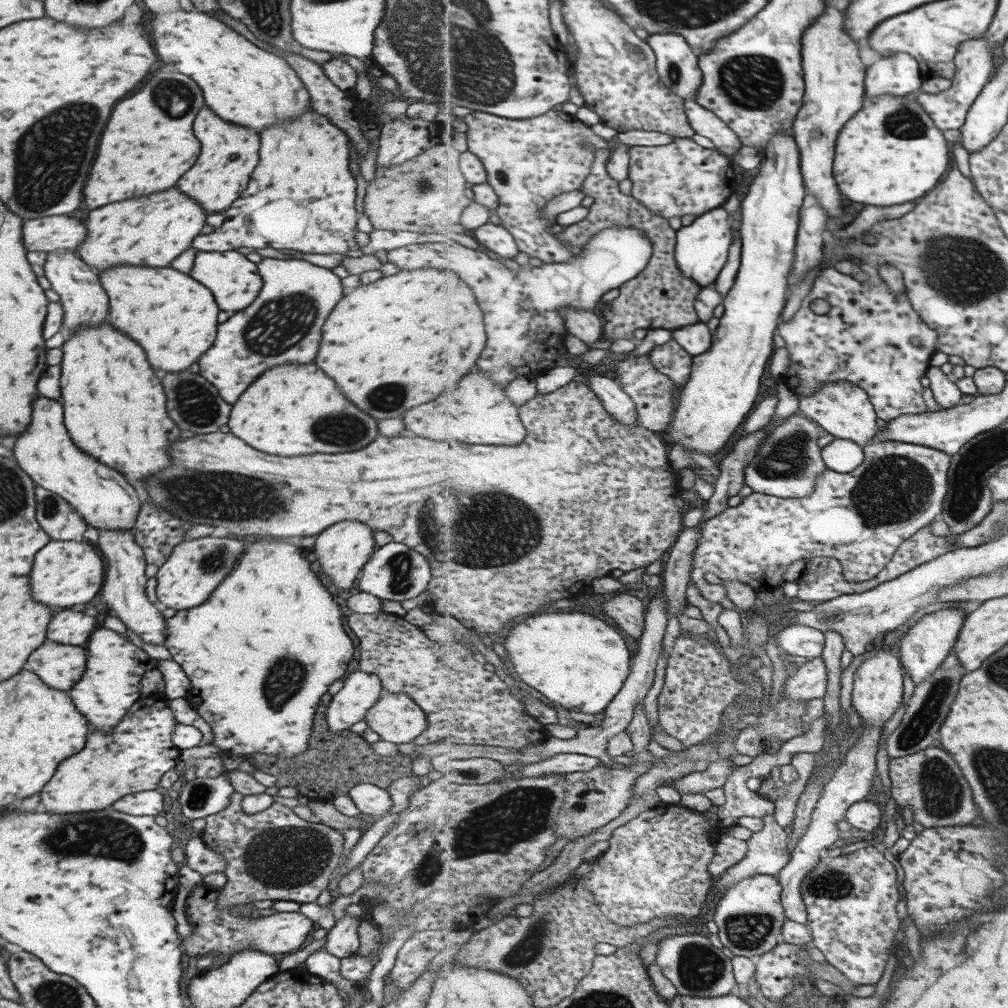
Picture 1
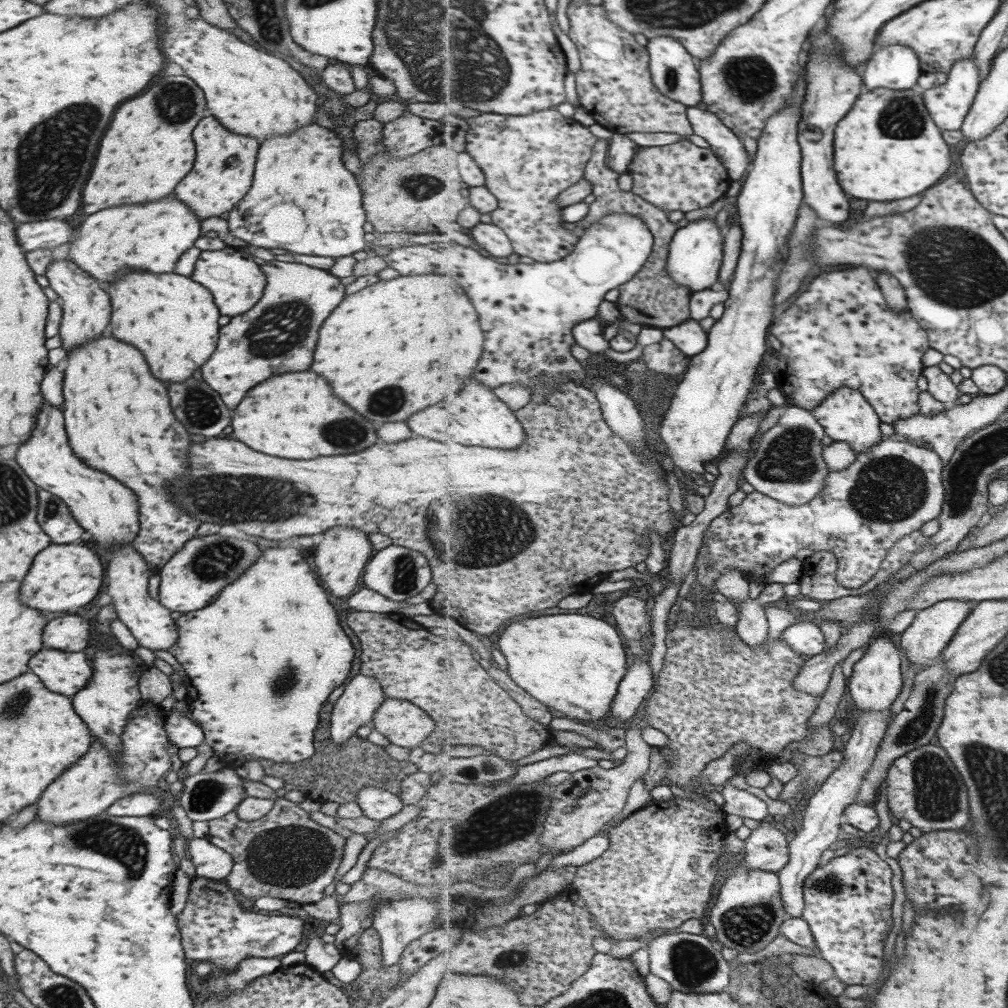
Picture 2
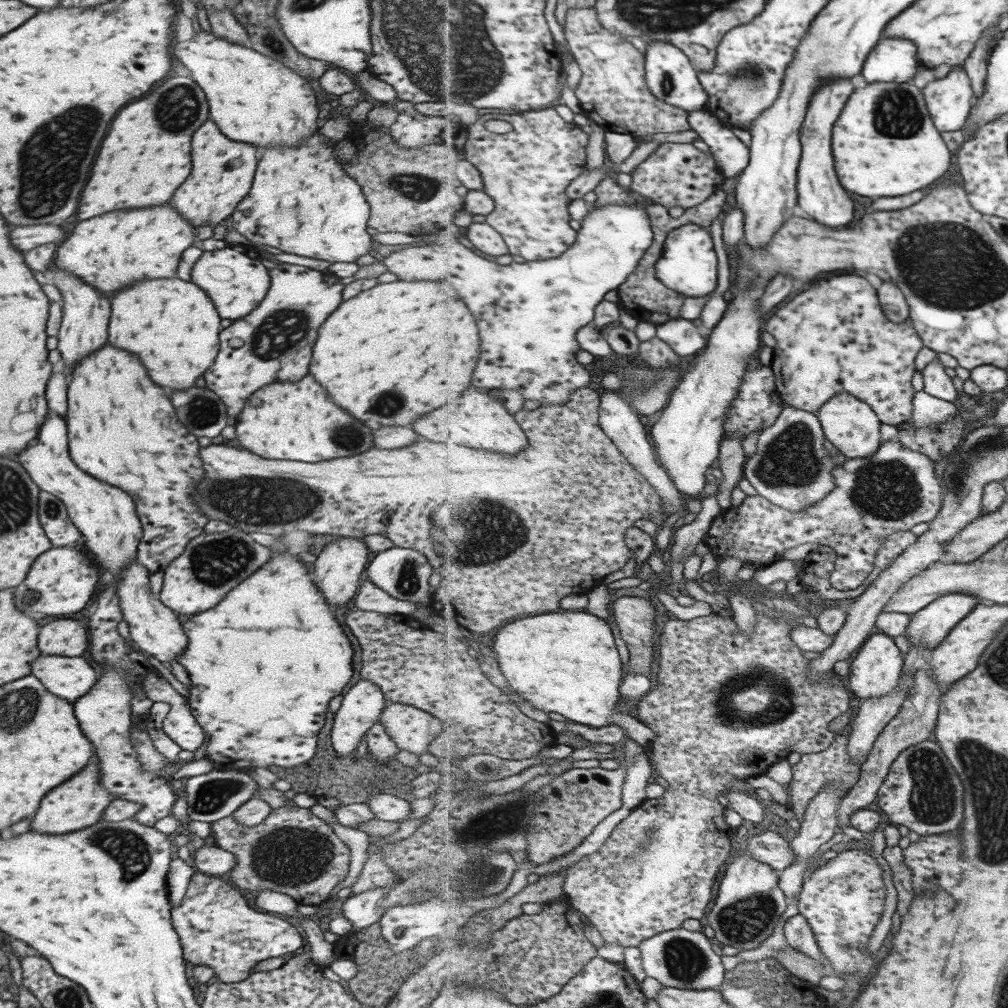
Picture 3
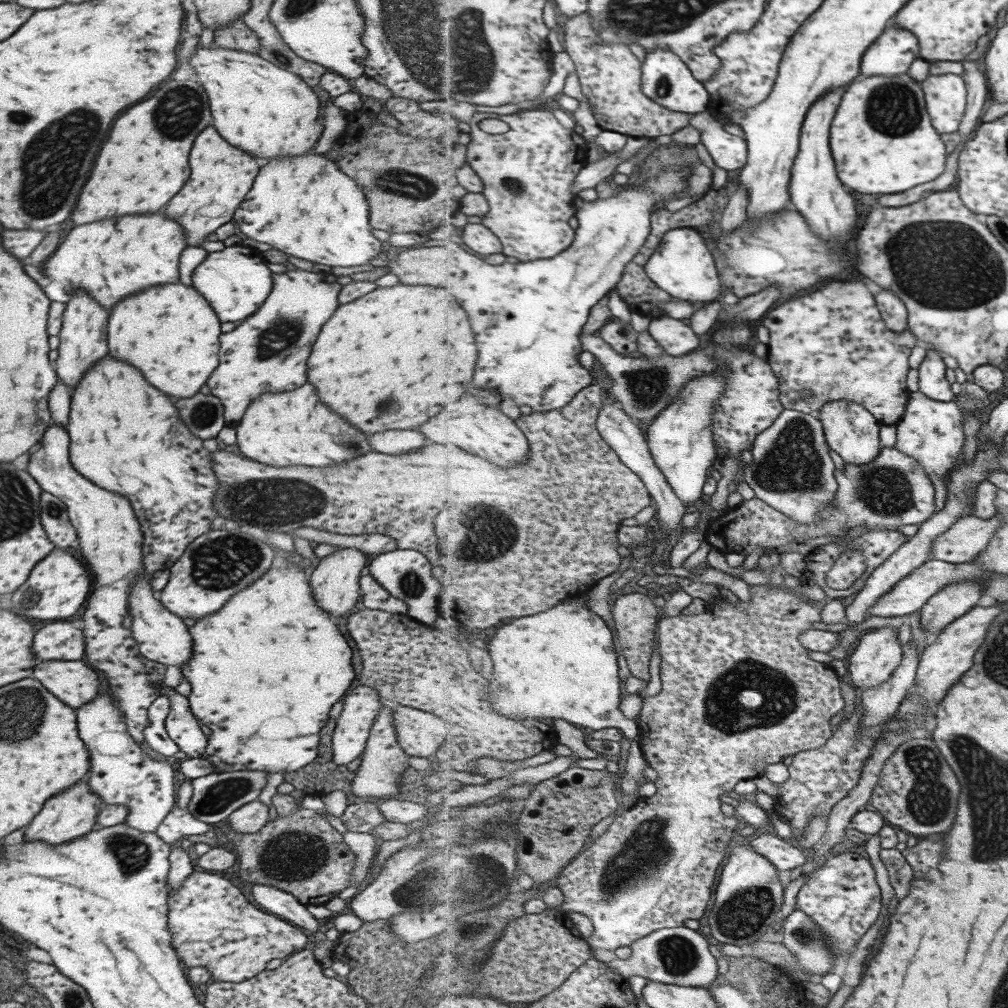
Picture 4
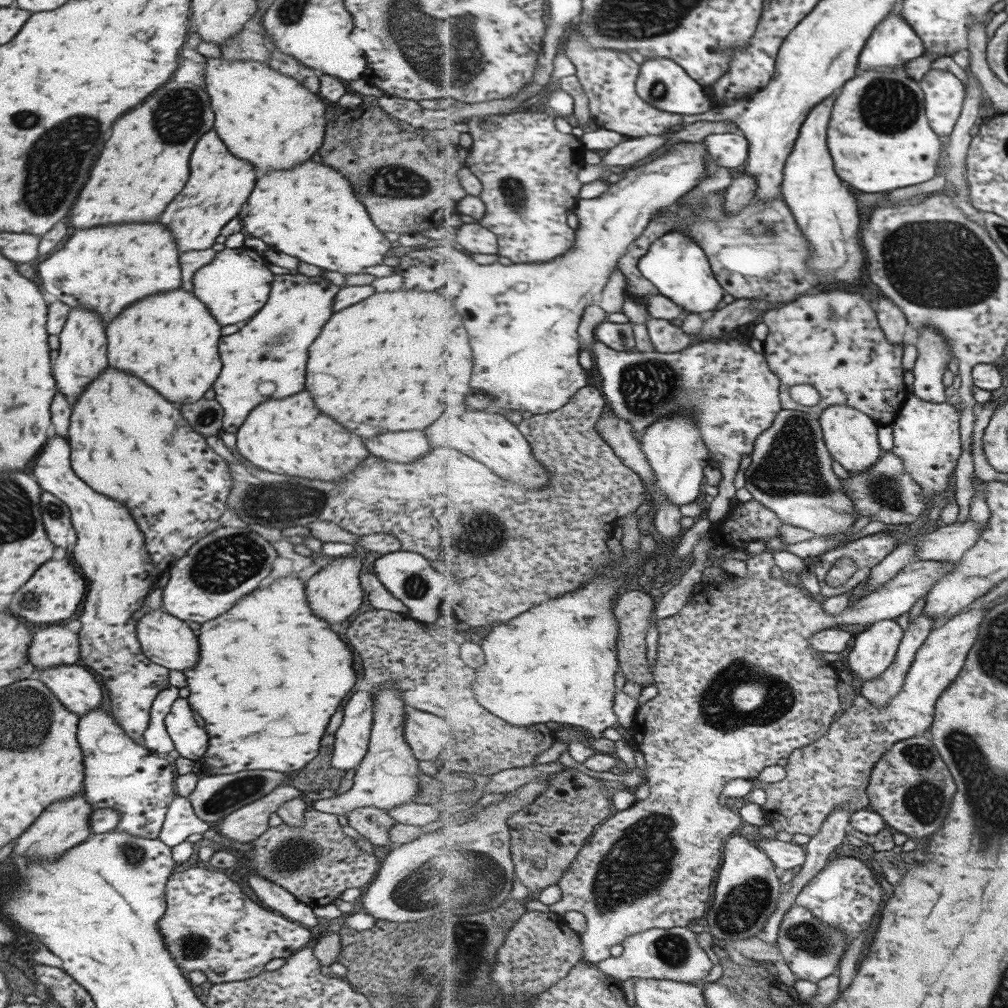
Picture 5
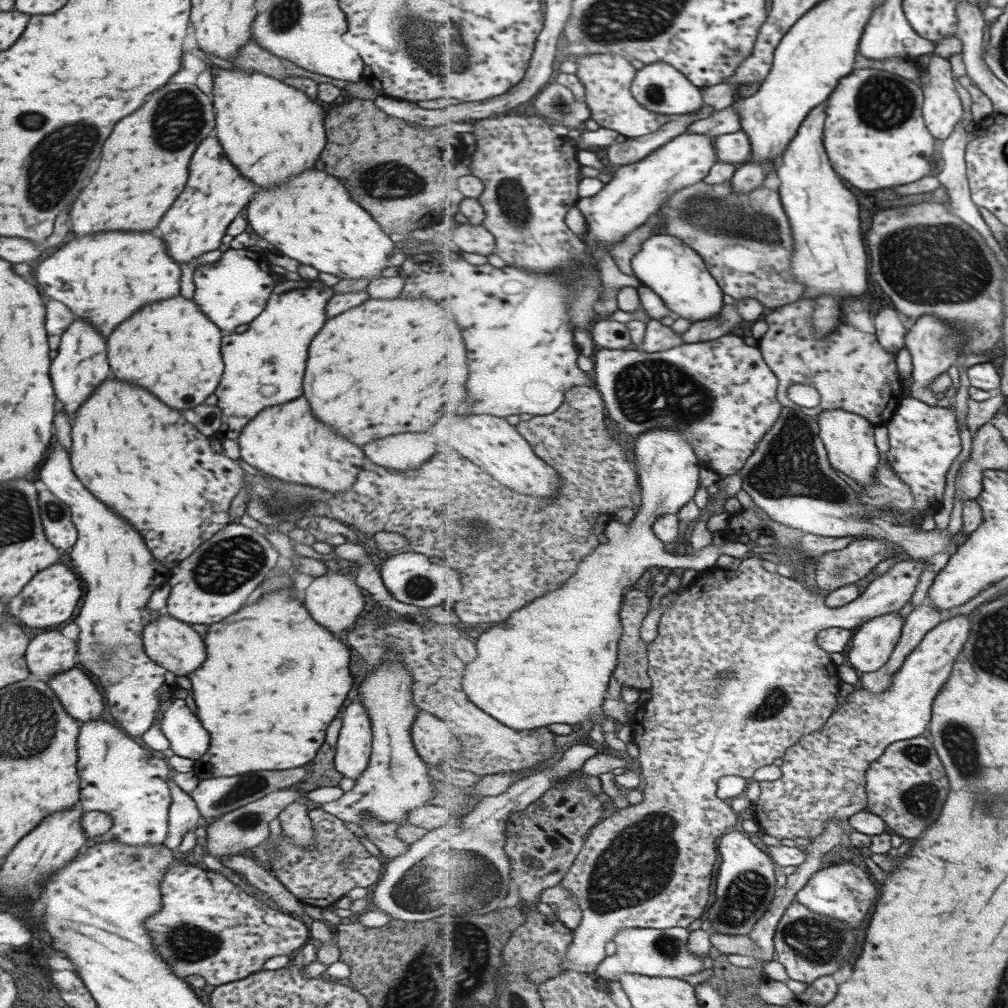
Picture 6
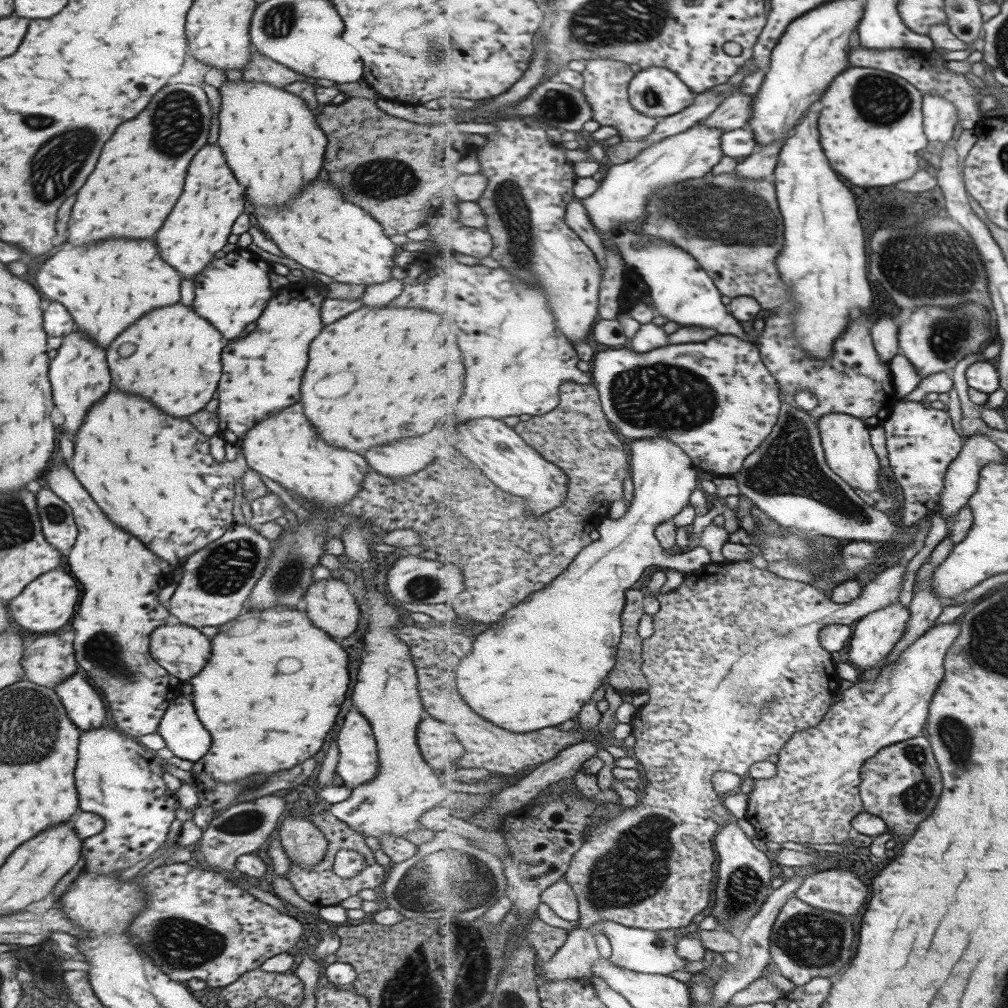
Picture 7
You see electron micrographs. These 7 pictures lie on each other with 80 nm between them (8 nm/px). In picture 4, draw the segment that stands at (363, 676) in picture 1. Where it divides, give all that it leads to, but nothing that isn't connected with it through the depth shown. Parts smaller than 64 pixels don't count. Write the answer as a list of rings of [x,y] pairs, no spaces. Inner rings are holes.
[[[357,685],[345,694],[331,735],[335,764],[346,765],[363,752],[372,722],[381,707],[378,692],[370,686]]]

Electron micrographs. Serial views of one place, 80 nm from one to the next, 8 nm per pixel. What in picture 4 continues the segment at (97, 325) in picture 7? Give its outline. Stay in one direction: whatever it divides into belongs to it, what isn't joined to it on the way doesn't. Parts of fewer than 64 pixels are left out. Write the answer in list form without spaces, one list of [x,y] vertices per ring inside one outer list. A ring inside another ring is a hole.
[[[139,214],[127,218],[105,218],[71,228],[62,242],[43,262],[40,272],[50,282],[41,291],[53,302],[66,303],[73,289],[85,290],[104,309],[117,300],[147,286],[177,282],[177,258],[186,247],[186,236],[177,222],[161,214]]]

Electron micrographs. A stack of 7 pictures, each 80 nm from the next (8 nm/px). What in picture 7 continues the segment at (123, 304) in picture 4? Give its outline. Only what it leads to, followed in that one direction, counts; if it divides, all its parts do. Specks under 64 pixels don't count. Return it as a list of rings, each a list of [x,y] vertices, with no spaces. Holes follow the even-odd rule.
[[[173,304],[155,308],[127,326],[127,330],[123,330],[123,334],[119,334],[115,342],[111,341],[107,346],[105,360],[113,388],[129,394],[139,394],[159,406],[159,410],[165,414],[183,418],[203,410],[211,400],[221,376],[221,348],[223,338],[209,322],[199,318],[189,306]],[[123,344],[133,346],[131,354],[119,354]]]

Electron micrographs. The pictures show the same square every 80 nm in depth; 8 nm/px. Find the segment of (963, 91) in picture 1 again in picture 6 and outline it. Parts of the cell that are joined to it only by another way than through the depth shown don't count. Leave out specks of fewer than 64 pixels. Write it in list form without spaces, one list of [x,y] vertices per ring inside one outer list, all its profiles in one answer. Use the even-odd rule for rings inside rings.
[[[932,56],[921,87],[924,90],[924,118],[927,126],[931,134],[942,142],[952,135],[963,116],[963,104],[949,59]]]

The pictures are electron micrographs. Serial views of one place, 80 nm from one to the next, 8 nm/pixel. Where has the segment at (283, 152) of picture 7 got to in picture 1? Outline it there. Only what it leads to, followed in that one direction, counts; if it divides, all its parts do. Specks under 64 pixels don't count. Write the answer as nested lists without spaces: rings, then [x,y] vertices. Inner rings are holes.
[[[193,8],[189,11],[177,9],[168,13],[150,13],[149,30],[155,54],[161,62],[173,64],[175,70],[189,76],[201,88],[205,106],[223,120],[241,125],[255,131],[263,130],[265,126],[283,120],[295,118],[309,106],[307,89],[297,78],[296,72],[285,62],[284,58],[273,55],[247,41],[242,35],[221,23],[219,19],[199,12]]]

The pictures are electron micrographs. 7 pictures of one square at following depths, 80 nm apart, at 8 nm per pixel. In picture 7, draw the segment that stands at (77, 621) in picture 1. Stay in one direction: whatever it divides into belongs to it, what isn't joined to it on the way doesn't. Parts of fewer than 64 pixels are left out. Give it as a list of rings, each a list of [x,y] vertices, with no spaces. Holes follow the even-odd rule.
[[[45,634],[35,638],[23,652],[21,666],[25,678],[39,686],[53,688],[64,678],[75,673],[77,666],[72,642],[59,638],[59,634]]]

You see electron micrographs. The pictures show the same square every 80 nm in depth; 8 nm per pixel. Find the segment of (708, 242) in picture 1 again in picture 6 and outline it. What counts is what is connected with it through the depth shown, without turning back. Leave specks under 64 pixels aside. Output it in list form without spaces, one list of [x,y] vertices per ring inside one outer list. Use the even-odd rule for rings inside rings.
[[[653,234],[643,244],[641,252],[633,258],[632,266],[637,278],[659,294],[676,316],[699,321],[716,319],[725,306],[722,286],[710,273],[702,255],[682,238]]]

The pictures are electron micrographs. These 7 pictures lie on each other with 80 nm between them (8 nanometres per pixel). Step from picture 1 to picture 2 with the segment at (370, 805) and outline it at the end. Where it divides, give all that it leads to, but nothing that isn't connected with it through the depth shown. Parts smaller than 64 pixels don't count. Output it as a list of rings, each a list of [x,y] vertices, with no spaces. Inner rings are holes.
[[[363,787],[357,790],[355,802],[363,817],[376,821],[399,812],[402,807],[397,795],[377,787]]]

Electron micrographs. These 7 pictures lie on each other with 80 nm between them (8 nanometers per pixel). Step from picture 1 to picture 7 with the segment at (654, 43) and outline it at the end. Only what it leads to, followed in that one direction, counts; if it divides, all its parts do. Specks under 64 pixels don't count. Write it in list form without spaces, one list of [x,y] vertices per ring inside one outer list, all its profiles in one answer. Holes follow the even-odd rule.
[[[650,66],[630,82],[630,101],[643,114],[665,118],[694,104],[697,93],[670,68]]]

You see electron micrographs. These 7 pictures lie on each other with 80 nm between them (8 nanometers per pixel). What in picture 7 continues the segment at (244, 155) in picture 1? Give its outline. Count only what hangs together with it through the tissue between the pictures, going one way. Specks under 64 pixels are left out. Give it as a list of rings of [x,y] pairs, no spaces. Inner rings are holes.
[[[216,144],[201,146],[187,166],[185,186],[175,202],[173,210],[167,214],[163,226],[155,232],[159,256],[175,266],[183,278],[194,280],[197,274],[210,260],[217,250],[226,250],[233,221],[243,212],[246,192],[234,174],[226,165],[221,149]]]

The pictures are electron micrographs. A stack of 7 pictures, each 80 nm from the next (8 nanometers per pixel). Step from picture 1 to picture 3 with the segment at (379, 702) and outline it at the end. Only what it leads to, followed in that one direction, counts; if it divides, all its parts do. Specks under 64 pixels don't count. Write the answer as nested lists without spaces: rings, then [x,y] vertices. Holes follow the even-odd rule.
[[[385,702],[383,710],[378,716],[378,720],[380,720],[385,732],[389,735],[389,738],[398,750],[406,750],[416,755],[424,753],[425,751],[429,752],[429,750],[426,750],[427,745],[429,745],[435,737],[441,736],[442,723],[439,720],[436,720],[431,714],[423,712],[423,710],[403,703]]]

